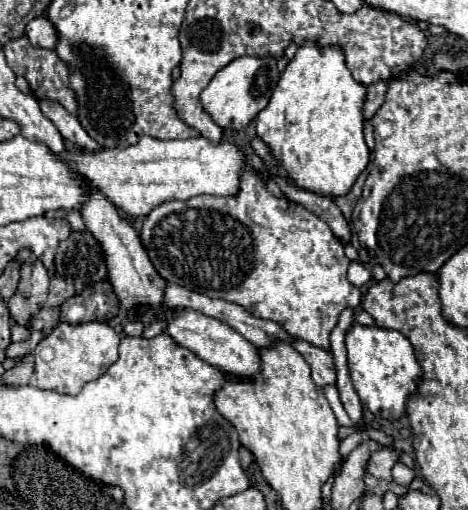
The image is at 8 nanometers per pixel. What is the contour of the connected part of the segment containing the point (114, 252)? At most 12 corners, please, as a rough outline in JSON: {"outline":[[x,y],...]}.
{"outline":[[103,197],[83,205],[85,227],[107,253],[111,285],[127,309],[163,303],[133,223]]}

